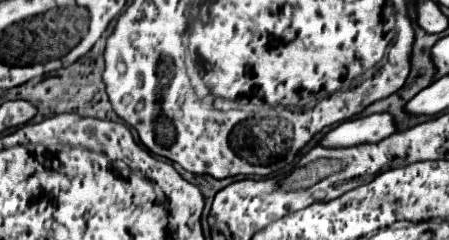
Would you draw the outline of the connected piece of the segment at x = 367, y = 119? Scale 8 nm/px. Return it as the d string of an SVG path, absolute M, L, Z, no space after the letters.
M380 112L372 116L360 116L354 120L346 120L332 128L320 146L340 148L340 146L356 146L366 142L380 142L396 132L396 122L390 112Z

